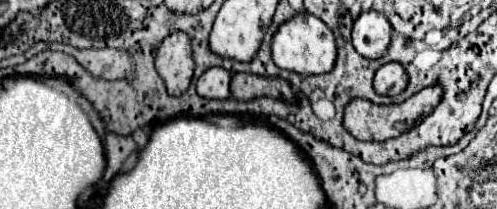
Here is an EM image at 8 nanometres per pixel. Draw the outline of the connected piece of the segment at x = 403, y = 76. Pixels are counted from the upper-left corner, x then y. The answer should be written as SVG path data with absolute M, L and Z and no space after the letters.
M389 62L375 72L373 88L381 96L397 96L399 92L405 90L407 82L409 82L409 76L405 68L399 62Z

